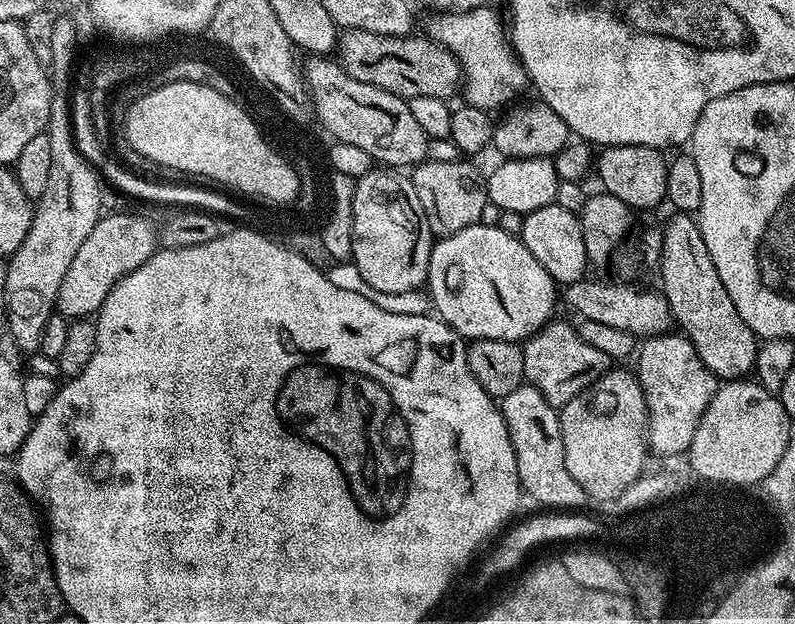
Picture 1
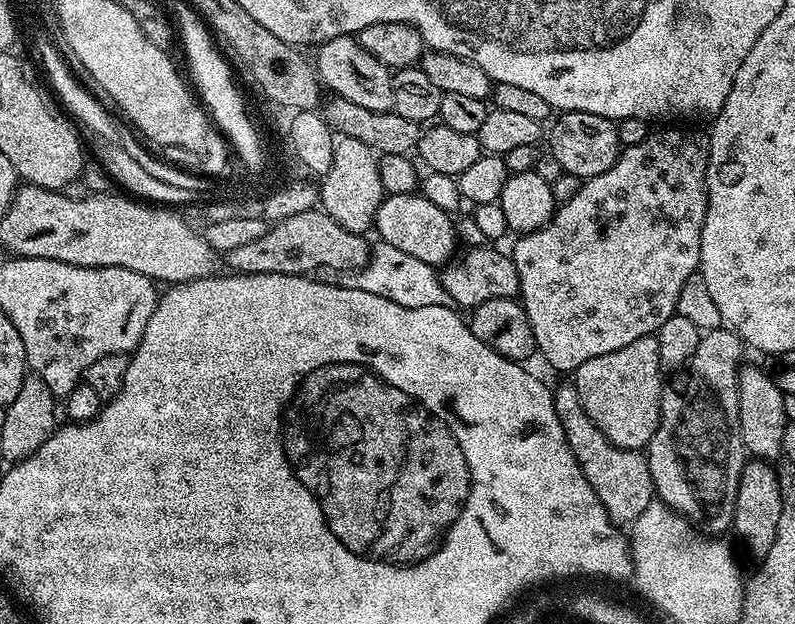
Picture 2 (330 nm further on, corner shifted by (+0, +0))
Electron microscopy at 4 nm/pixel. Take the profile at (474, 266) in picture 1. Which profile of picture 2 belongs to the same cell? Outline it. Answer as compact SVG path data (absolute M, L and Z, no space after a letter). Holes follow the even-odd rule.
M421 194L385 195L376 211L374 232L380 235L379 239L383 243L402 250L402 254L433 266L447 265L458 252L458 237L453 217L434 206L433 202Z

